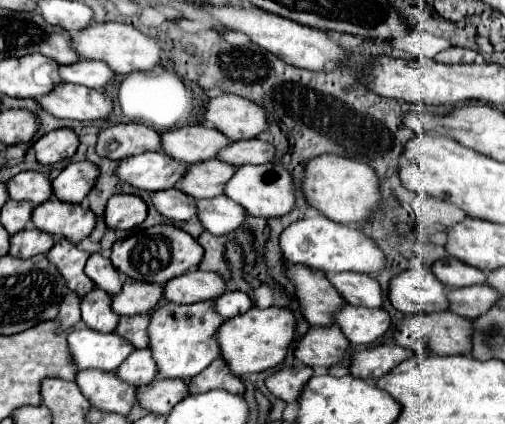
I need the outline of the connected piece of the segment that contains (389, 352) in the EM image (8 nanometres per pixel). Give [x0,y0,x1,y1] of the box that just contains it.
[349,343,413,383]

